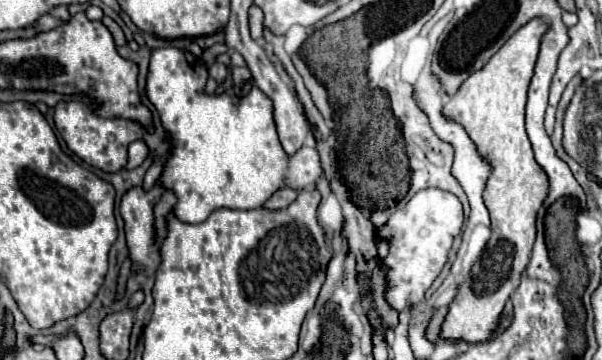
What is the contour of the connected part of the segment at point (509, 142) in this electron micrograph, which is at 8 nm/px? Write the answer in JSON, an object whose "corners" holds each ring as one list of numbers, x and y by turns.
{"corners":[[542,19,526,23,504,43,504,47,484,65,484,69,472,73,462,83,458,93,452,95,442,107,442,115,466,129,470,139,476,143,480,157,492,167,484,189,492,235,478,265,472,267,466,283,458,287,456,297,448,305,448,315,440,329,440,337,446,341,486,341,496,329,504,303,518,287,530,259,536,239,536,213,546,199,548,177,534,161,532,145,524,129,524,105,544,31,546,23]]}

